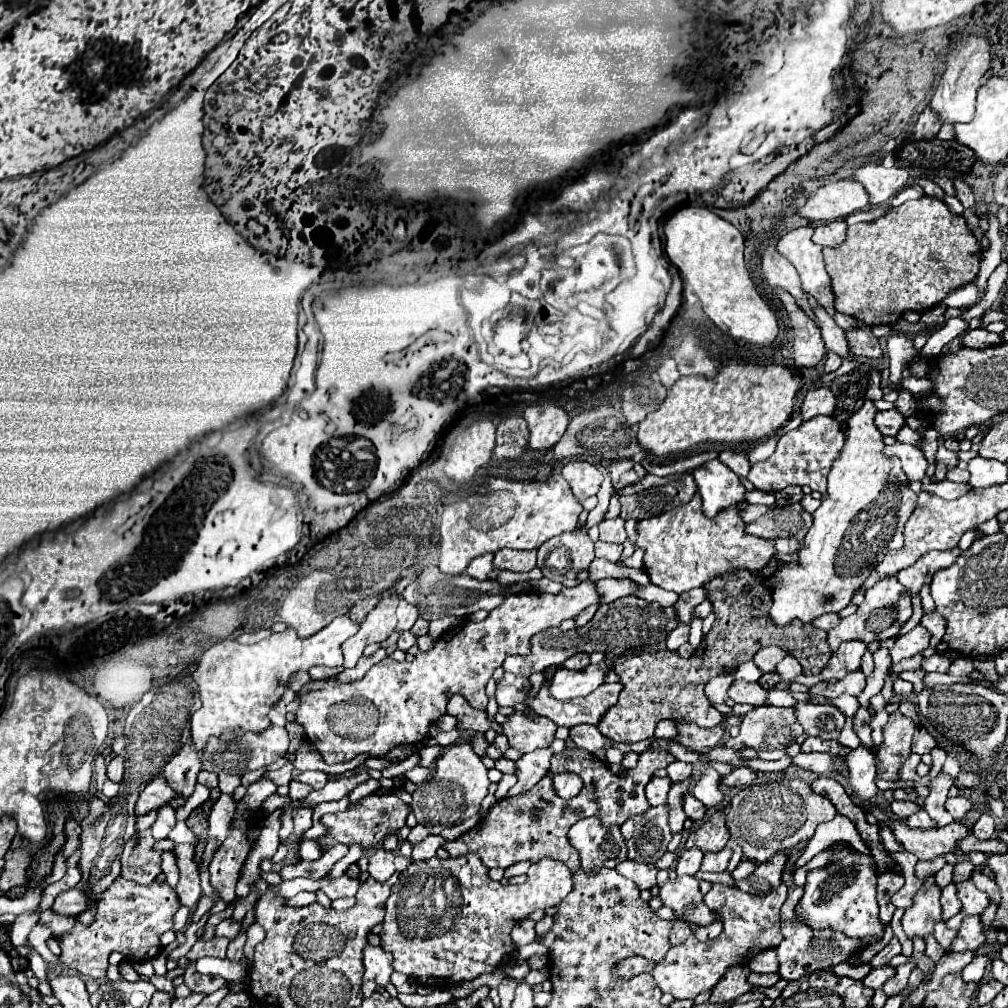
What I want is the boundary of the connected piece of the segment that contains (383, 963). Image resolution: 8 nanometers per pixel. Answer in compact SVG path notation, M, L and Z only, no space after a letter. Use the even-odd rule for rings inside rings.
M367 945L363 949L363 967L365 967L363 979L371 979L377 985L383 985L385 987L389 983L391 973L393 973L391 959L393 957L389 957L389 953L385 953L381 947Z

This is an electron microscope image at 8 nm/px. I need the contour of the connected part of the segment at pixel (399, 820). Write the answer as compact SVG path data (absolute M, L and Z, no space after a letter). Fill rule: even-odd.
M375 793L375 795L363 797L355 803L349 803L349 807L341 813L327 813L321 817L321 823L327 827L327 837L321 837L317 845L321 847L321 851L329 851L337 843L345 843L345 845L357 843L363 849L371 849L379 845L387 835L397 833L405 825L407 813L409 813L409 805L405 805L393 793L381 793L381 795Z

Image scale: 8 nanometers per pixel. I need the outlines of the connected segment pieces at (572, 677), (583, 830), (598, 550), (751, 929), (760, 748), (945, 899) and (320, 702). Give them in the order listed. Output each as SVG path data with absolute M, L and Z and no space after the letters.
M603 659L601 663L589 663L581 671L559 669L551 681L551 695L559 701L569 701L575 697L585 697L605 683L607 673L613 669L613 663Z
M587 817L577 821L569 829L569 841L577 849L581 867L617 867L627 859L625 839L621 837L619 825L605 827L597 817Z
M601 541L595 543L595 555L597 557L605 557L605 559L617 563L619 557L621 557L621 553L623 553L623 545L617 545L617 543L601 543Z
M715 883L705 895L705 905L709 905L709 909L715 909L715 913L721 913L723 933L707 943L701 943L695 939L695 935L691 935L685 943L671 947L665 959L651 963L649 973L653 975L659 989L663 993L671 993L675 999L695 999L701 991L711 991L729 967L749 963L749 951L759 953L765 949L775 949L783 941L779 929L779 909L785 897L785 885L777 887L765 897L753 897L749 893L733 889L731 885Z
M755 707L751 709L741 725L739 725L739 735L737 737L729 737L723 745L729 747L729 749L735 749L735 751L741 751L741 749L755 749L757 751L757 757L759 759L767 759L767 761L773 761L773 759L781 759L785 755L785 749L795 743L795 739L803 733L803 727L797 723L797 719L793 717L793 709L787 707L787 709L781 709L781 707Z
M953 883L947 885L947 887L943 887L943 891L941 891L941 905L943 905L943 913L941 913L943 921L947 921L947 919L951 919L955 913L959 913L961 901L959 901L959 897L957 897L957 891L955 891L955 885L953 885Z
M581 581L573 589L563 589L557 595L551 593L515 593L509 599L505 599L499 607L495 607L485 621L479 623L463 623L455 629L449 629L443 633L431 651L417 653L411 663L403 661L397 663L393 659L383 659L375 667L371 667L365 677L353 681L353 683L341 683L337 677L327 677L321 681L309 681L297 695L299 695L299 709L295 711L295 721L305 729L307 739L315 745L315 749L321 753L323 761L333 763L347 763L353 757L361 753L369 753L373 757L385 757L391 749L399 747L401 743L421 743L427 733L429 725L443 717L447 713L447 701L451 695L461 693L467 703L475 709L487 709L487 695L485 685L491 679L493 671L501 667L507 655L527 655L529 653L529 639L545 631L553 625L559 625L563 619L573 619L577 613L581 613L585 607L599 603L599 593L595 589L595 583Z

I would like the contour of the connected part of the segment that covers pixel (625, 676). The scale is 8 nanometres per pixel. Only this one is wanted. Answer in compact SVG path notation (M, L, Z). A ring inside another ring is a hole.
M745 569L723 573L721 577L705 583L703 589L707 591L707 599L713 605L715 623L711 631L703 637L701 645L693 651L689 659L681 659L677 653L665 651L663 657L641 653L623 663L617 663L615 673L621 677L623 691L617 705L613 705L605 713L605 717L601 717L597 729L613 741L637 743L643 739L651 739L661 719L685 717L699 727L717 727L723 715L707 701L703 693L705 683L719 673L735 671L741 663L753 659L753 655L767 645L777 645L789 655L795 655L803 669L811 669L811 673L805 671L805 675L821 673L831 657L827 633L815 629L813 625L803 625L801 621L793 621L789 627L773 625L767 615L771 607L771 593L763 585L763 579L755 577L755 573ZM733 633L737 633L737 637L733 637Z

